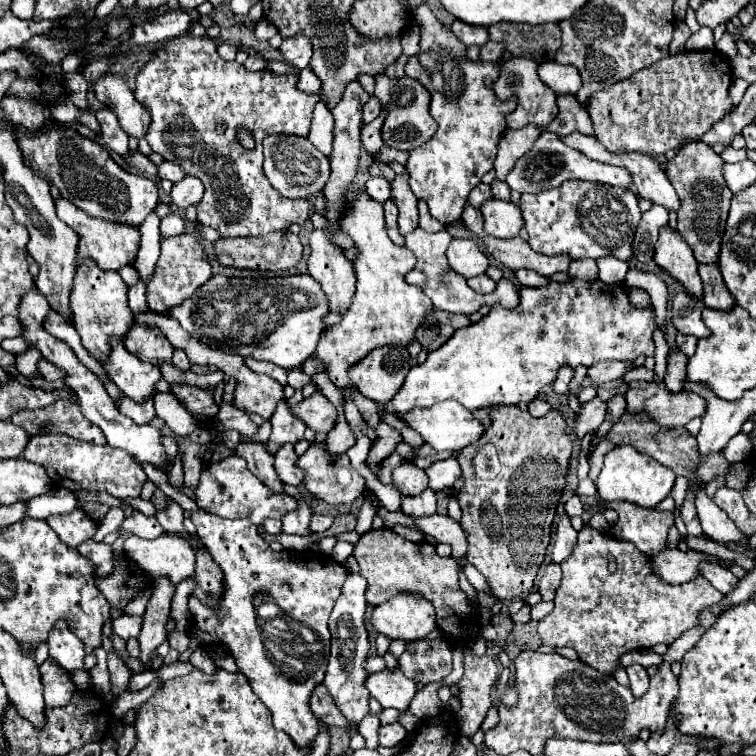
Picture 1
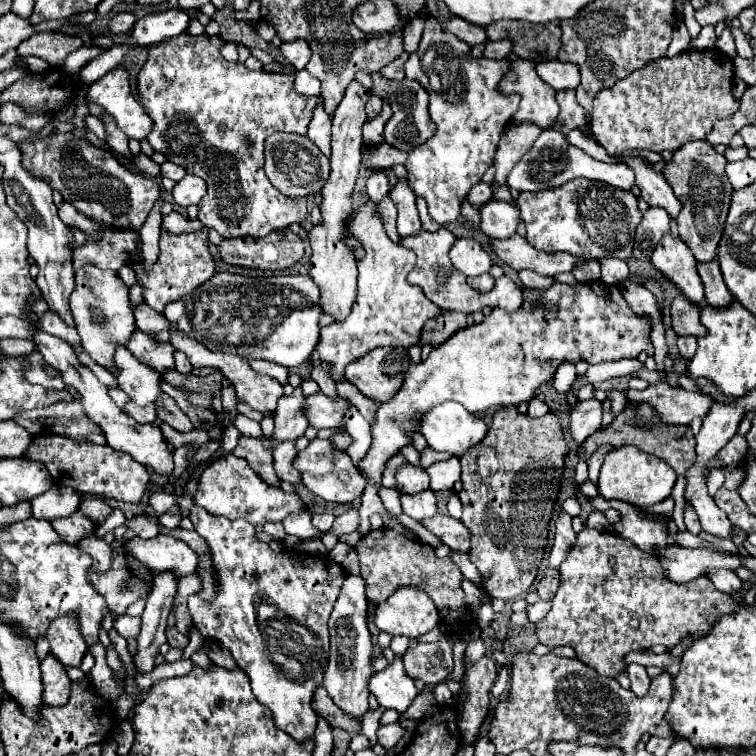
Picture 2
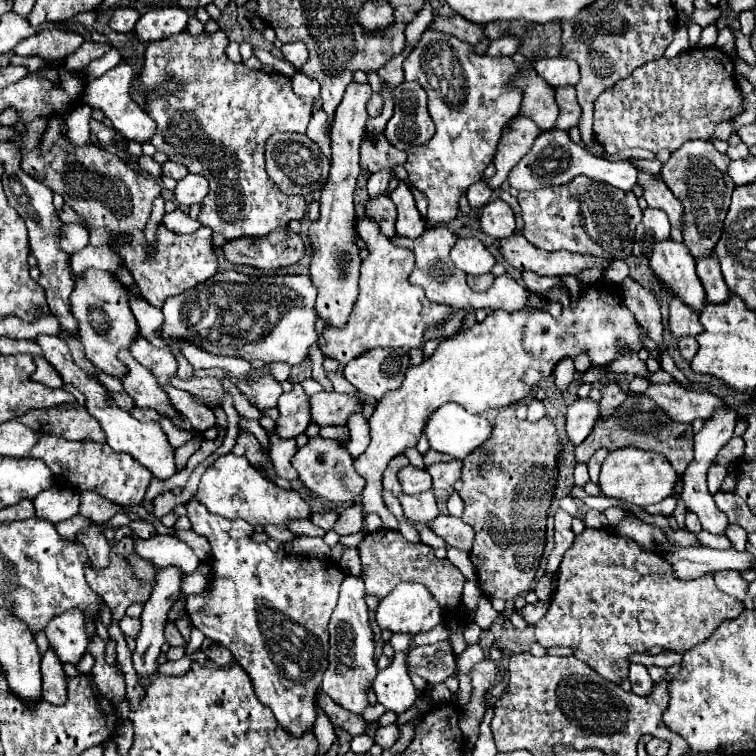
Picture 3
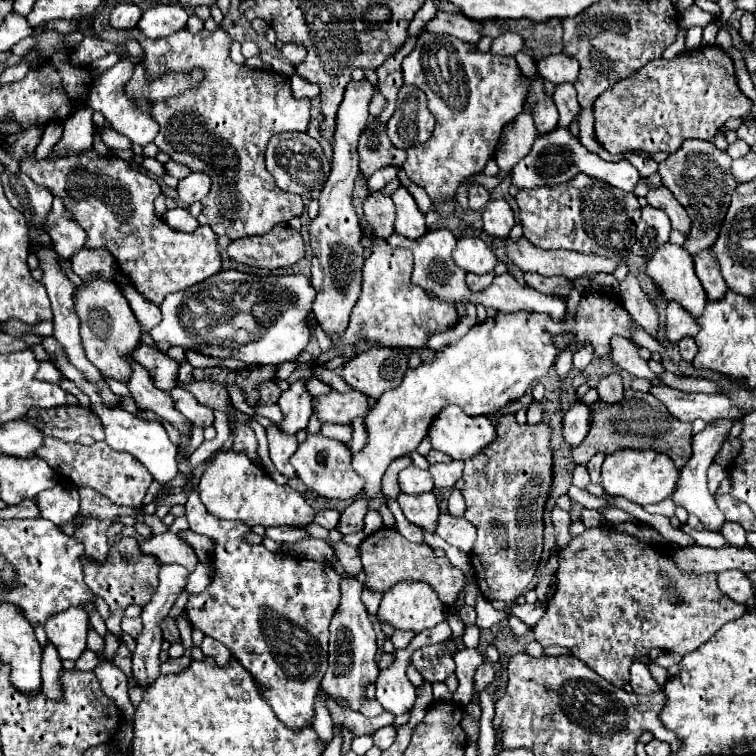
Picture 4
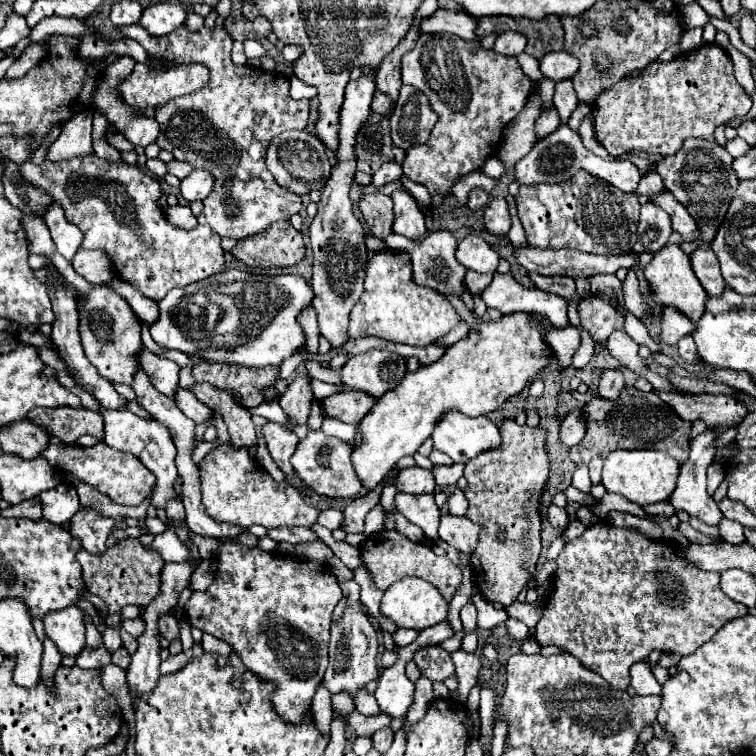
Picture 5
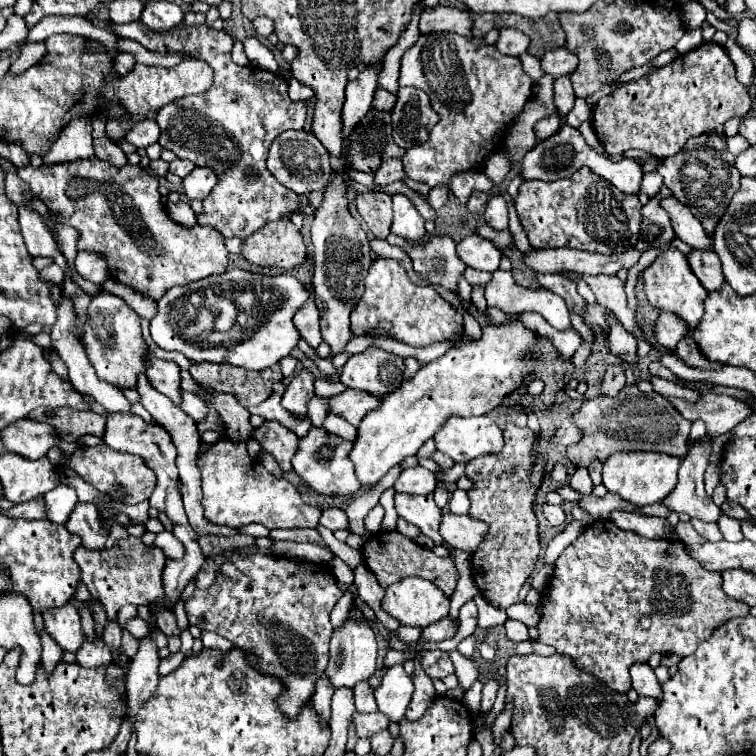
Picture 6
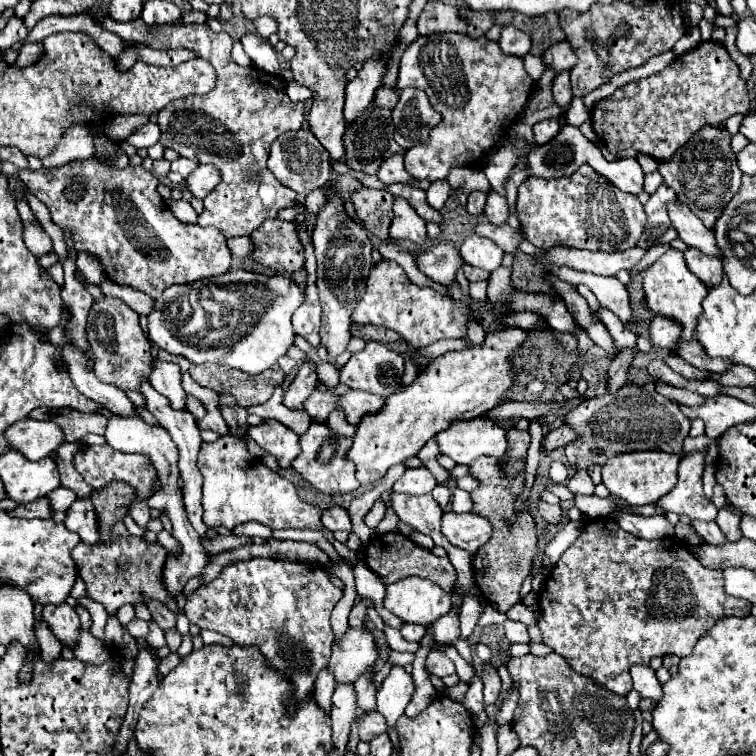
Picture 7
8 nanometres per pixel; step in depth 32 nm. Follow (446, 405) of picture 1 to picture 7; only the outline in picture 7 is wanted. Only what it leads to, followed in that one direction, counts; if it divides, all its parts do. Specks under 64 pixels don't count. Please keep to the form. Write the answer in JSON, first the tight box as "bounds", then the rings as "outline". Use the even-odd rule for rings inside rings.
{"bounds":[436,418,508,464],"outline":[[[490,418],[458,420],[448,430],[436,436],[442,454],[456,460],[456,464],[472,464],[482,456],[502,460],[508,452],[506,428]]]}

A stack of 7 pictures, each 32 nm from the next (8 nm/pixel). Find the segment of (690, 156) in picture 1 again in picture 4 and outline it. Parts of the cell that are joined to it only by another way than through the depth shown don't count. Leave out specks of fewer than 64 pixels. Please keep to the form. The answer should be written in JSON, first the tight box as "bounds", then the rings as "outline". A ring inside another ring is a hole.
{"bounds":[658,138,738,256],"outline":[[[690,138],[682,144],[682,148],[670,154],[664,162],[658,164],[658,174],[662,176],[662,184],[674,194],[674,198],[686,208],[692,216],[692,224],[696,224],[696,232],[684,242],[684,248],[694,256],[696,252],[710,248],[720,232],[720,224],[724,222],[730,198],[738,186],[730,172],[732,158],[728,152],[718,150],[714,142]]]}

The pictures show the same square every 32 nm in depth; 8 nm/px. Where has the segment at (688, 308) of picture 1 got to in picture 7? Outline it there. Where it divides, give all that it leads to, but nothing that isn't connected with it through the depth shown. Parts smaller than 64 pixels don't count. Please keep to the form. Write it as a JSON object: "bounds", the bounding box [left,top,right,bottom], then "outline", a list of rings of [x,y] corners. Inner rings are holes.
{"bounds":[648,316,680,348],"outline":[[[654,316],[650,322],[650,328],[648,328],[648,334],[650,334],[652,346],[672,348],[672,344],[676,342],[676,336],[680,336],[680,326],[672,324],[672,320]]]}

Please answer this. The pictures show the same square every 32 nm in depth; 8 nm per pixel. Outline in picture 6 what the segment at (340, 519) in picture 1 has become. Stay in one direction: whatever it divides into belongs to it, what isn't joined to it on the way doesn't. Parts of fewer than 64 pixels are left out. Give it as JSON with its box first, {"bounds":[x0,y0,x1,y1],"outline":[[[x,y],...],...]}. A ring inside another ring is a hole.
{"bounds":[346,466,402,540],"outline":[[[402,466],[390,468],[388,474],[386,474],[378,484],[374,484],[374,486],[368,488],[366,492],[358,494],[358,496],[350,502],[350,506],[346,508],[346,514],[348,514],[348,520],[350,520],[350,532],[354,532],[354,534],[362,536],[364,540],[368,540],[370,532],[368,532],[366,526],[364,526],[364,518],[366,518],[366,514],[378,504],[380,494],[382,494],[384,490],[388,490],[388,488],[394,486],[394,480],[396,480],[400,474],[402,474]]]}

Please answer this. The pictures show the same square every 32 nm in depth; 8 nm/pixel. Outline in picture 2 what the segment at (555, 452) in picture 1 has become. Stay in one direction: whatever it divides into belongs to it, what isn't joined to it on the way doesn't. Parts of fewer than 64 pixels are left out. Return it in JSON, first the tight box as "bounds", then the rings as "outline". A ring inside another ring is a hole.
{"bounds":[458,408,568,602],"outline":[[[502,408],[494,414],[490,432],[482,444],[472,448],[468,456],[460,458],[464,484],[458,492],[464,504],[460,520],[468,528],[482,528],[482,532],[472,534],[468,554],[482,574],[482,590],[490,598],[510,602],[532,588],[548,544],[548,520],[560,488],[566,452],[568,446],[554,414],[532,420],[520,416],[516,408]],[[486,448],[496,450],[500,468],[488,478],[480,478],[476,472],[476,460]]]}

